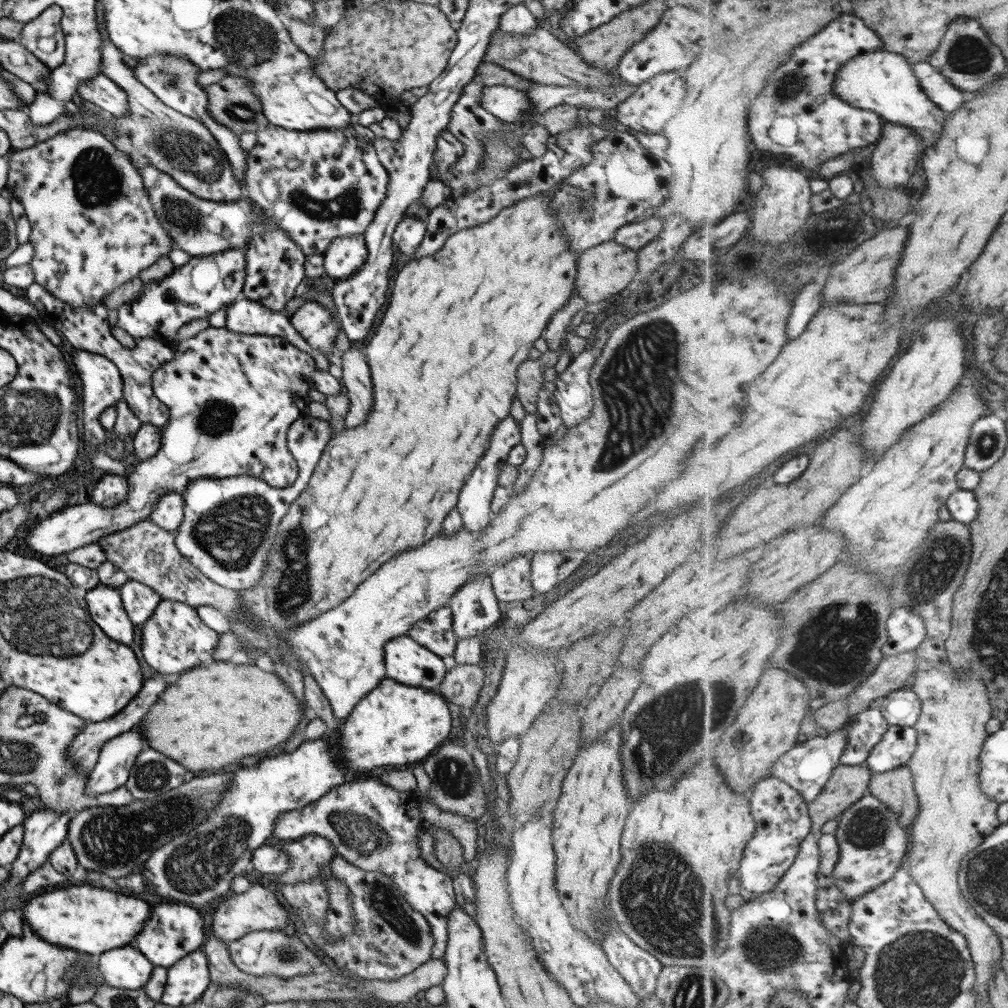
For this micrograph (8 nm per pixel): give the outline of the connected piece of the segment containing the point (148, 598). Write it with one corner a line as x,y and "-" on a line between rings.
134,580
125,581
117,588
127,618
133,625
141,626
162,599
152,588

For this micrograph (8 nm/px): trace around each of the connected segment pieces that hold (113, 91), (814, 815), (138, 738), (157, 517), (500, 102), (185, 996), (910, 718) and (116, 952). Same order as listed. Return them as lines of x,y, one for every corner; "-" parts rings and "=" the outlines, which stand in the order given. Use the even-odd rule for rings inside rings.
102,74
94,76
89,82
79,83
76,93
81,100
95,104
104,115
120,117
127,112
126,94
=
839,765
822,795
808,803
812,833
821,832
828,820
840,817
865,795
870,794
872,774
872,770
865,765
=
133,726
129,732
123,732
107,740
99,750
92,770
87,774
87,785
83,794
95,797
124,786
129,769
143,746
145,738
141,736
137,726
=
166,490
151,507
148,519
159,528
174,532
182,521
182,507
180,493
=
492,85
482,88
480,107
505,123
523,123
532,102
522,91
505,85
=
193,951
166,968
166,983
157,1002
178,1007
198,1000
210,984
207,959
202,951
=
899,689
880,700
879,708
890,726
915,727
922,713
922,700
911,689
=
133,946
112,948
95,956
104,984
113,988
141,989
154,966

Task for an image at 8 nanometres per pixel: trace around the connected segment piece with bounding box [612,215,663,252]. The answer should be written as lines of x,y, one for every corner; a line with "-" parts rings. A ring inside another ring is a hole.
658,215
648,219
629,223
619,228
612,239
615,244
635,250
636,252
647,245
662,231
663,220

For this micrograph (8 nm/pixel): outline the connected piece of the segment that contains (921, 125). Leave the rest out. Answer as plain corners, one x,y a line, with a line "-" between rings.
889,51
864,52
838,70
834,93
849,104
879,113
885,122
907,125
926,142
926,150
934,147
943,132
946,118
941,107
921,88
912,64
906,56

